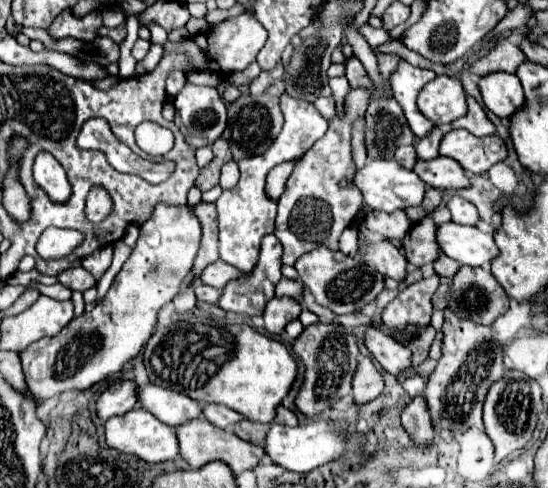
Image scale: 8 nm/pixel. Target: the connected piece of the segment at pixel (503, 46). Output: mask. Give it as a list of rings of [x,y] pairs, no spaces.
[[[497,38],[491,52],[471,64],[471,72],[477,76],[485,76],[491,72],[511,72],[513,74],[523,60],[525,56],[519,48],[515,48],[515,44],[511,44],[507,38]]]

